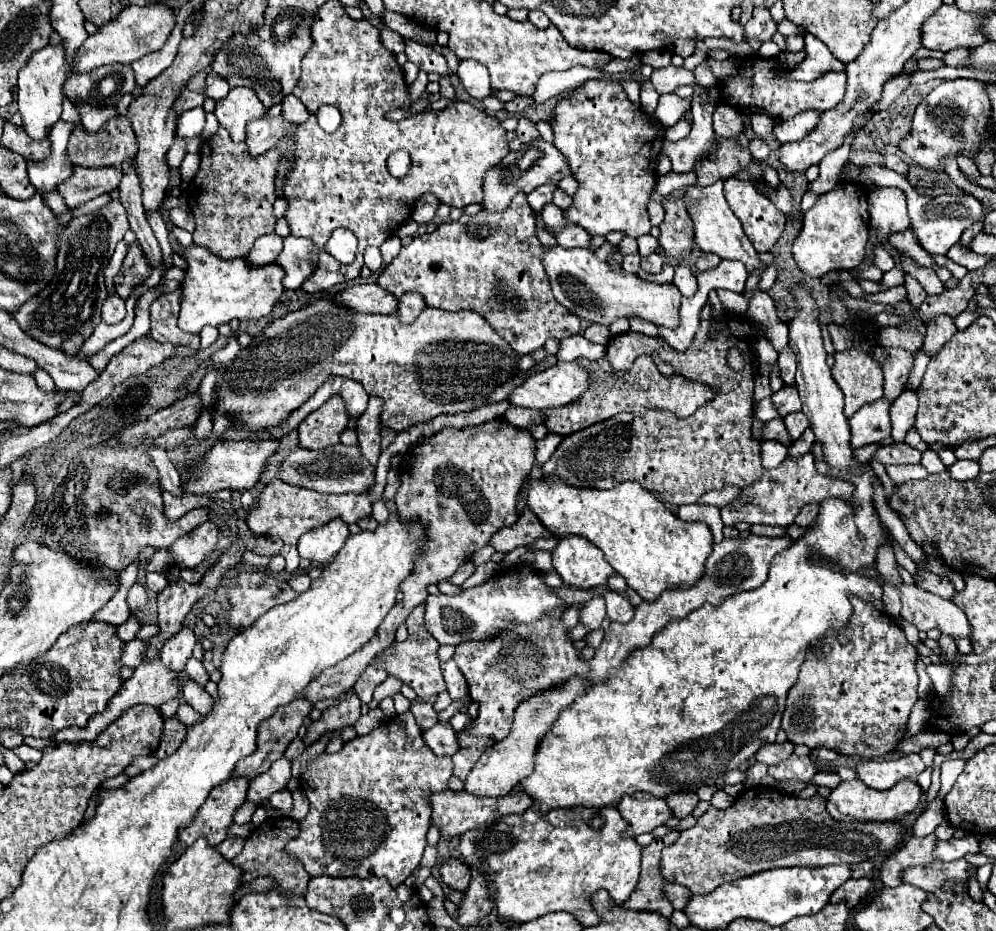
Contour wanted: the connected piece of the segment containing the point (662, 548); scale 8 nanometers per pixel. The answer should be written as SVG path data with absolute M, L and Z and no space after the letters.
M532 480L528 486L528 508L542 520L542 524L556 536L582 536L594 546L598 546L606 562L626 578L628 586L640 594L642 600L654 602L664 590L694 586L704 576L704 562L712 554L712 532L704 522L692 522L692 536L688 534L688 524L684 524L678 516L674 516L660 500L656 500L650 492L646 492L638 482L622 482L612 490L588 490L574 488L562 484L560 480Z

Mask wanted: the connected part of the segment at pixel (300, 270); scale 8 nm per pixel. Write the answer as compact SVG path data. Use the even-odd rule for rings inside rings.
M296 236L284 238L284 250L276 258L276 264L284 270L284 288L296 290L304 284L304 280L308 280L308 276L314 272L314 264L310 260L316 254L318 248L314 248L314 242Z

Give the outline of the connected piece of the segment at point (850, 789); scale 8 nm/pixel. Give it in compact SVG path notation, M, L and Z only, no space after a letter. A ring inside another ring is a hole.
M852 780L852 782L840 782L830 792L830 796L826 800L826 810L838 822L854 822L854 820L858 820L858 822L892 822L892 820L898 820L898 816L914 812L920 804L920 796L922 796L920 786L910 780L902 780L886 792L872 790L862 780Z

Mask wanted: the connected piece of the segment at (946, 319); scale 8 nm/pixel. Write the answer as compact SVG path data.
M936 316L934 320L926 322L926 338L924 338L924 346L922 350L930 356L934 356L938 352L938 348L942 348L956 332L956 324L952 316Z

